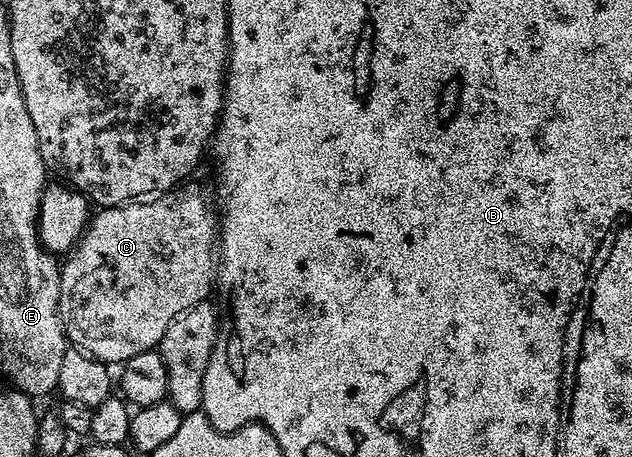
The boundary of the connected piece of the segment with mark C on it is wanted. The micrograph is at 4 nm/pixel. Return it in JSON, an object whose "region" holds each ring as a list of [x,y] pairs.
{"region":[[[185,187],[183,190],[173,190],[157,194],[147,202],[129,202],[118,208],[100,208],[89,219],[88,227],[76,241],[75,248],[63,257],[60,264],[60,320],[64,324],[64,334],[71,347],[80,349],[93,360],[103,360],[109,366],[123,365],[124,361],[134,358],[134,354],[151,352],[159,345],[168,327],[175,322],[186,310],[195,304],[205,303],[208,296],[214,292],[214,277],[218,272],[218,220],[214,215],[214,208],[208,205],[208,200],[200,192]]]}

